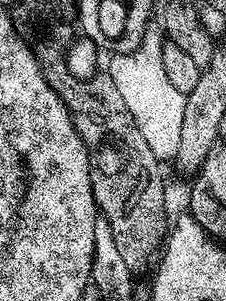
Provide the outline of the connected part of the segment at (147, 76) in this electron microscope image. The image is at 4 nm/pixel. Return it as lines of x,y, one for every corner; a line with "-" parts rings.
151,24
146,28
139,48
126,54
113,54
107,66
107,73
111,80
115,80
115,88
119,88
123,96
123,104
127,104
131,116
135,116
135,124
139,124
139,132
143,132
143,140
151,144
151,152
158,156
176,155
185,107
185,94
172,86
171,79
163,68
166,41
164,29
160,25

